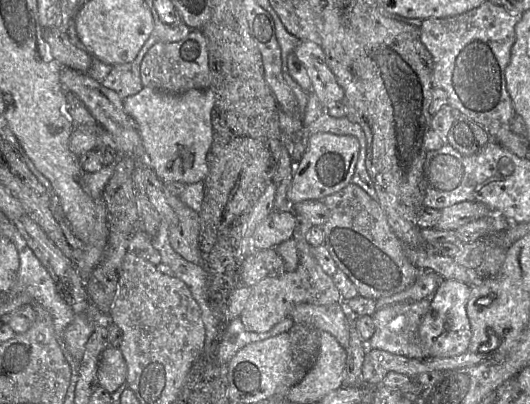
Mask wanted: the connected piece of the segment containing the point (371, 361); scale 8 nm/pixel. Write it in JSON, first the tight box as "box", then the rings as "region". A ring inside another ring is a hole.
{"box":[362,349,490,386],"region":[[[380,349],[369,350],[363,362],[362,377],[365,385],[377,386],[387,373],[394,371],[408,377],[434,370],[447,371],[471,367],[486,361],[490,353],[468,352],[453,357],[408,358]]]}

